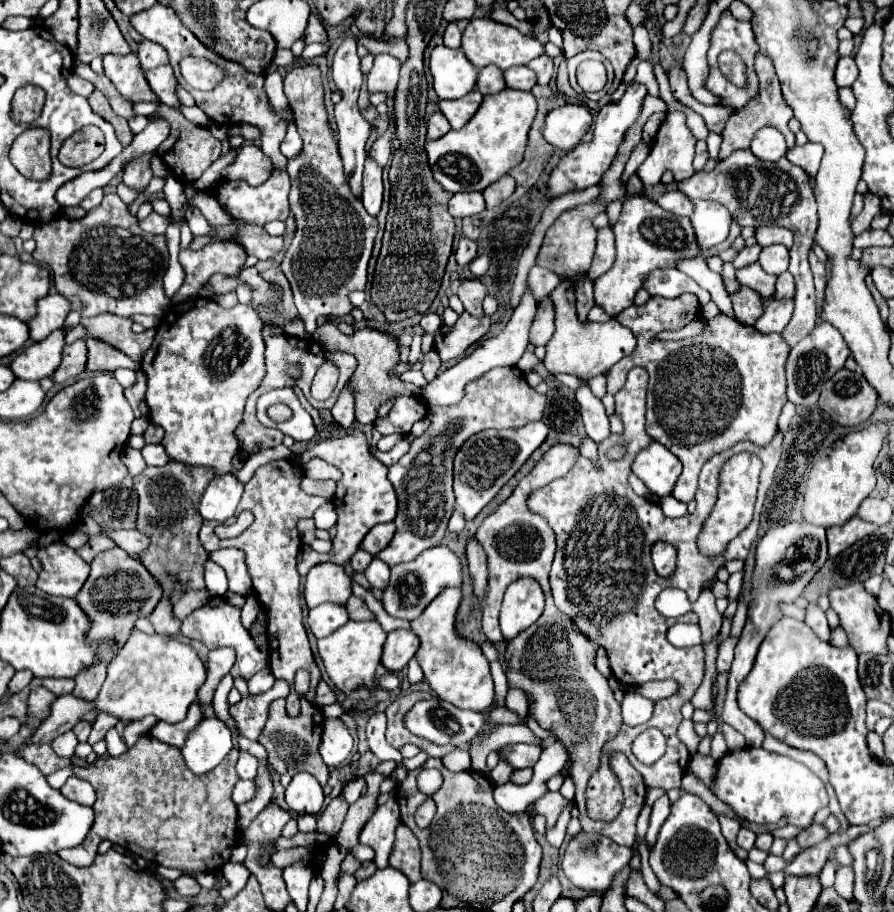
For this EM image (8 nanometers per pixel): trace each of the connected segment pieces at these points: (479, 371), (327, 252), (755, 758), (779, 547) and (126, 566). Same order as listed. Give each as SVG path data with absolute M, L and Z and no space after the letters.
M527 284L527 288L525 288L525 292L523 292L523 296L521 296L521 302L519 302L519 306L515 308L515 312L513 312L513 316L511 316L511 320L507 322L507 328L497 336L497 338L489 338L489 340L483 340L469 356L465 356L465 358L461 358L455 366L451 366L451 368L447 368L445 372L441 372L433 382L429 382L421 392L423 392L423 398L427 398L429 400L429 404L431 406L453 406L453 404L459 404L461 402L461 398L465 396L465 386L469 384L469 382L473 382L473 380L477 380L479 376L483 376L485 372L489 372L491 368L497 368L497 366L517 366L517 362L519 362L519 358L523 356L523 352L527 350L527 344L529 344L529 328L531 328L531 324L533 324L533 320L535 320L535 314L537 314L537 306L539 306L539 302L535 300L535 296L533 296L533 290L529 288L529 284Z
M305 64L293 68L285 76L285 96L293 108L297 132L303 138L303 152L287 164L291 178L289 202L297 220L297 232L285 252L281 270L291 284L305 331L312 336L321 316L341 318L351 314L355 306L349 294L365 290L367 262L377 236L377 218L365 212L361 200L357 200L349 192L349 184L345 184L337 140L327 122L319 66Z
M763 748L727 752L727 756L717 760L713 794L749 822L777 824L781 818L785 818L787 824L797 828L807 828L813 822L815 812L825 808L829 802L825 784L813 772L809 772L809 768Z
M791 522L785 526L777 526L773 530L767 530L765 536L757 542L755 550L755 568L753 568L753 590L751 590L751 602L747 612L747 622L743 628L743 634L735 646L735 660L729 672L729 686L727 686L727 698L723 704L723 722L733 726L737 732L741 732L747 740L747 746L761 746L763 742L763 730L757 726L755 720L751 720L745 712L741 712L737 704L737 688L747 678L747 674L753 668L753 660L757 656L757 650L771 630L773 624L777 624L783 618L781 604L793 604L797 598L801 598L805 586L811 582L811 578L817 574L817 570L827 560L827 540L825 540L825 528L813 526L809 522Z
M113 548L107 552L99 552L95 556L95 560L91 562L91 574L83 584L83 588L79 590L79 594L75 596L75 600L91 620L87 640L97 644L97 656L91 666L87 666L75 676L75 690L73 690L75 698L93 702L99 696L101 684L107 676L109 662L117 656L117 652L131 636L135 622L143 616L149 616L157 606L157 602L161 600L161 596L163 596L161 584L157 584L157 580L147 572L147 568L143 568L141 562L135 562L125 550Z

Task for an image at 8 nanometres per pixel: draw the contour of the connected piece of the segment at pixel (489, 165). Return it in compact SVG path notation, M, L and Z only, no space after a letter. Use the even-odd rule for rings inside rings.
M501 90L483 98L475 116L461 128L451 130L437 140L427 142L427 156L433 178L449 192L461 190L483 190L523 160L527 144L527 132L537 112L537 102L531 92ZM455 154L457 158L443 158Z

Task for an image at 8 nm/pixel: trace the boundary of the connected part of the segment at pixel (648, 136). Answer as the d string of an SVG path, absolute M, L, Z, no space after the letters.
M664 112L662 113L656 113L653 114L645 123L643 130L642 130L642 139L647 144L653 143L653 140L655 138L656 133L659 130L659 127L665 120L666 114Z

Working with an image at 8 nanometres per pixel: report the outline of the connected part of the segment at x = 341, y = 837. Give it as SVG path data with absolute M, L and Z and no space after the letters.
M365 774L365 780L366 794L349 805L345 822L343 822L341 830L337 832L337 838L335 838L335 842L345 846L347 850L357 846L359 832L363 830L367 820L375 814L375 810L377 810L375 804L377 804L377 796L379 796L379 784L385 780L385 776L381 776L381 774Z

